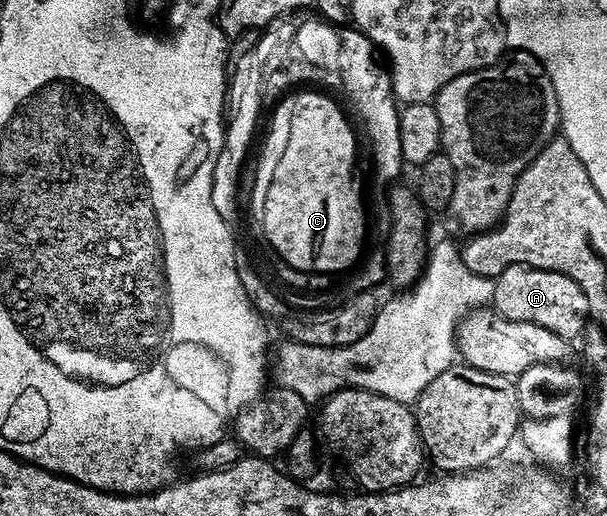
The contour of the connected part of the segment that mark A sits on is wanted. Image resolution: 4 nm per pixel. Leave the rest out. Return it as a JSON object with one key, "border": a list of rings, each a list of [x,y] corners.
{"border":[[[519,263],[510,265],[510,269],[496,276],[495,281],[492,303],[495,310],[508,319],[542,325],[542,329],[550,329],[569,341],[575,340],[575,335],[582,334],[584,326],[590,323],[586,293],[568,275]]]}

